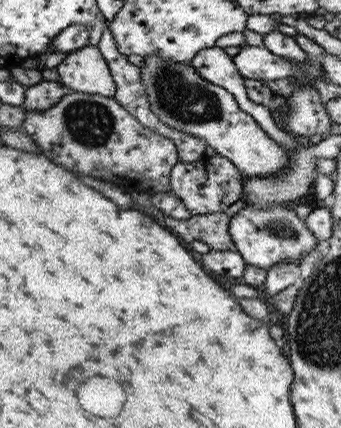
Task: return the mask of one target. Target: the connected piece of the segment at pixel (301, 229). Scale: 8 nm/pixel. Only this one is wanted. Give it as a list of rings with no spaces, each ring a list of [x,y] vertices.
[[[248,206],[230,218],[228,232],[247,265],[269,270],[281,261],[301,261],[303,255],[315,250],[317,237],[309,230],[305,219],[298,217],[294,206],[257,208]]]

